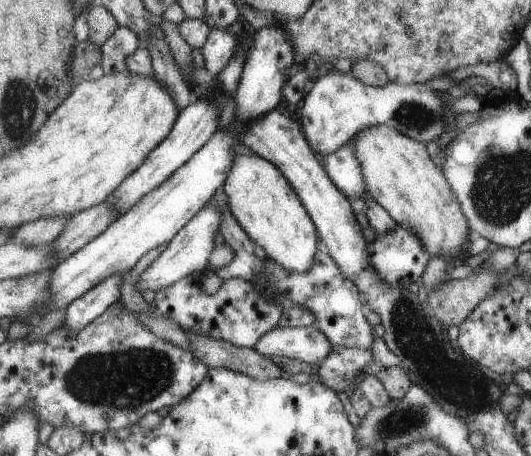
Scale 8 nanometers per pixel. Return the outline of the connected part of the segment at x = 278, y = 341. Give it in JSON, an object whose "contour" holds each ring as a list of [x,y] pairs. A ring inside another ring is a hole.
{"contour":[[[315,325],[275,326],[257,340],[253,349],[265,358],[282,357],[317,364],[332,351],[332,344]]]}

